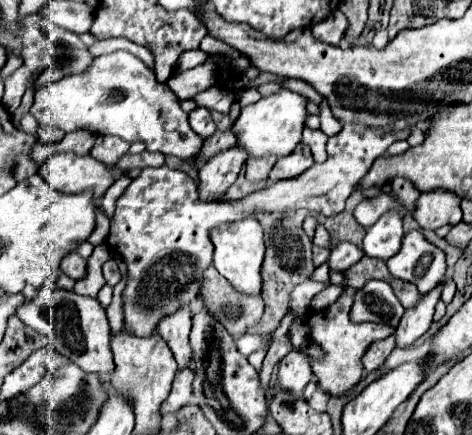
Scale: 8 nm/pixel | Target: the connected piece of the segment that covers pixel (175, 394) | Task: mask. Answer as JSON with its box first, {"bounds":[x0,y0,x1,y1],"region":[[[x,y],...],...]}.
{"bounds":[160,368,194,414],"region":[[[188,368],[176,372],[176,378],[174,378],[172,390],[170,390],[170,396],[160,406],[160,412],[162,414],[178,412],[184,404],[190,402],[190,398],[192,398],[192,378],[194,378],[194,374]]]}

